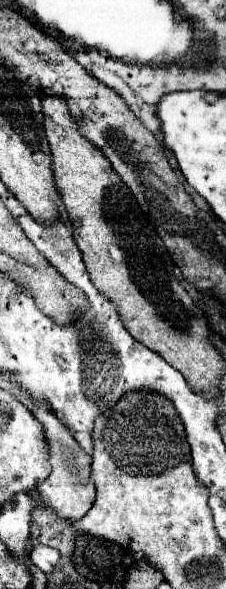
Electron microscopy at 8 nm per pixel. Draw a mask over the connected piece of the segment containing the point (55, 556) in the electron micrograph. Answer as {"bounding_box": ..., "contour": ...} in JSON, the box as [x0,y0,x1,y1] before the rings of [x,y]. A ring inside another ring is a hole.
{"bounding_box":[30,545,72,573],"contour":[[[36,545],[36,549],[32,549],[30,553],[30,561],[44,573],[52,573],[56,567],[72,563],[70,559],[62,559],[56,549],[46,547],[46,545]]]}

